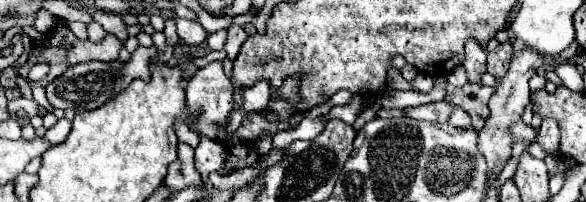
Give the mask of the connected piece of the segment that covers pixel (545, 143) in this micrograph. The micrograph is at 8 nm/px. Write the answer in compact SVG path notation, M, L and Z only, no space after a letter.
M542 120L540 132L538 132L538 136L536 136L536 142L544 148L546 156L556 152L558 142L560 142L560 128L558 128L556 120Z

